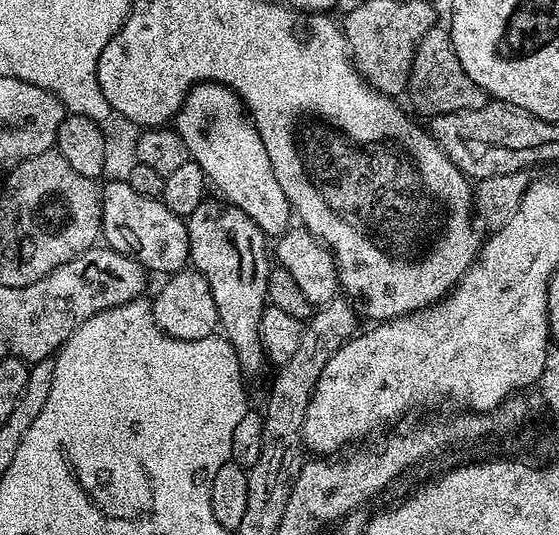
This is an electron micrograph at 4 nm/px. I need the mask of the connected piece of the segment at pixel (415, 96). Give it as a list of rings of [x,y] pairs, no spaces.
[[[442,25],[432,27],[419,43],[415,64],[411,66],[411,78],[407,80],[407,91],[412,105],[426,117],[481,109],[489,102],[487,92],[471,80],[469,73],[465,73],[455,52],[450,30]]]

